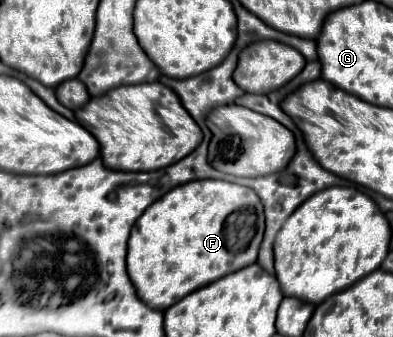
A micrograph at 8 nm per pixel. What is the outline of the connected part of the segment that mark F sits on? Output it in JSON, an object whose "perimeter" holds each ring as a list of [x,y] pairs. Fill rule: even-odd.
{"perimeter":[[[217,179],[179,185],[151,203],[131,229],[127,251],[131,283],[149,307],[165,311],[187,293],[257,261],[263,231],[263,205],[257,203],[253,189]],[[229,217],[249,217],[249,221],[231,223]]]}

